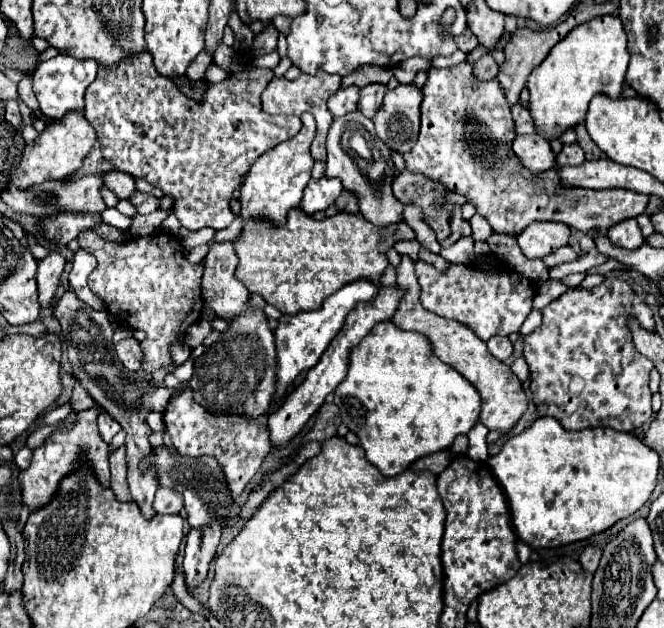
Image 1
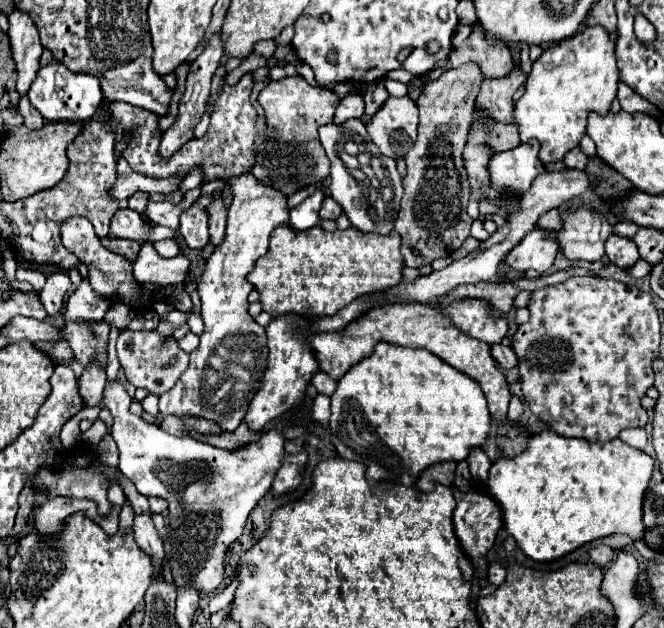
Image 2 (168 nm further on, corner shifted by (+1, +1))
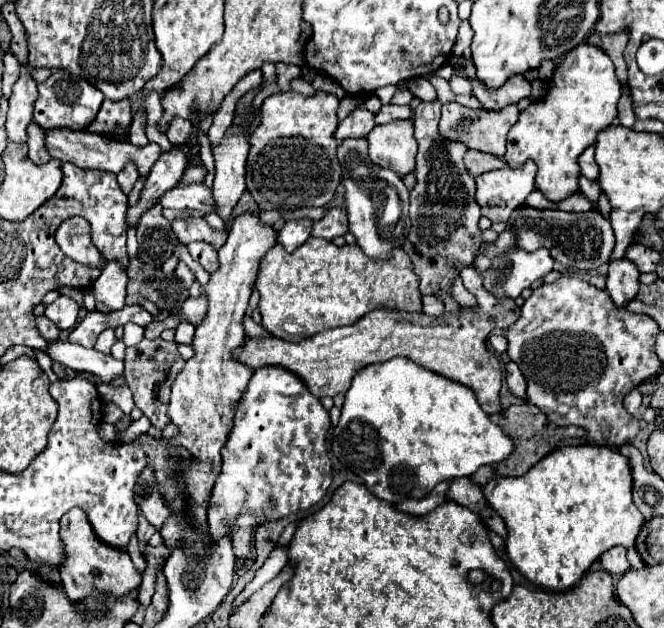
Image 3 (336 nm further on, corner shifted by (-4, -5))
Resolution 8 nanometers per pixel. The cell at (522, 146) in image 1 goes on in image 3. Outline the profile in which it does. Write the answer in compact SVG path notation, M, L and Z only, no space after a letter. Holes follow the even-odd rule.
M527 160L519 168L491 170L475 176L477 192L475 200L481 206L481 214L493 222L507 222L511 212L525 202L535 188L537 166Z

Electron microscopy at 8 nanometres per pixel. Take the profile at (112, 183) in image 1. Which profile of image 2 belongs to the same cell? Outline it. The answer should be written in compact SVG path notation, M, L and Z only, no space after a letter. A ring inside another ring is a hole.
M136 192L136 194L128 200L128 206L130 206L134 212L142 214L142 216L146 216L146 204L148 204L148 194L144 194L144 192Z

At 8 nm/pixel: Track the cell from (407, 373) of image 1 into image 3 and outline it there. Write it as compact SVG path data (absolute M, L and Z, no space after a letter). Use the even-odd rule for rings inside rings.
M403 356L367 366L355 374L333 434L333 454L345 462L377 498L391 504L399 504L407 498L423 498L441 480L471 476L479 466L501 462L513 450L503 430L489 420L483 408L479 408L479 400L469 386L433 374Z

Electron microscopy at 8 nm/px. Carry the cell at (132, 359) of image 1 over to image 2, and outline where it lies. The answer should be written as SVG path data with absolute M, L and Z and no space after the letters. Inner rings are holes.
M124 330L118 338L116 348L118 348L118 358L124 368L126 380L136 388L146 388L154 396L162 396L170 386L174 386L178 376L188 368L188 354L180 350L176 340L164 338L154 330L152 332Z

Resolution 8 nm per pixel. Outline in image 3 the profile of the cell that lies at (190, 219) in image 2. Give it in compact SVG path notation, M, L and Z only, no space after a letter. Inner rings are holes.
M193 242L193 244L189 244L187 248L189 248L191 256L193 256L207 272L217 270L219 262L217 262L217 250L215 250L213 244L209 244L209 242Z

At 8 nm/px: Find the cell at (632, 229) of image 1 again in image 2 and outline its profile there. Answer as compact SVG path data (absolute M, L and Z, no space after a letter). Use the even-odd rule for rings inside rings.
M612 234L606 240L606 256L610 258L612 264L616 264L622 270L628 270L640 258L636 244L632 244L630 238L622 238L622 236L616 236L616 234Z

